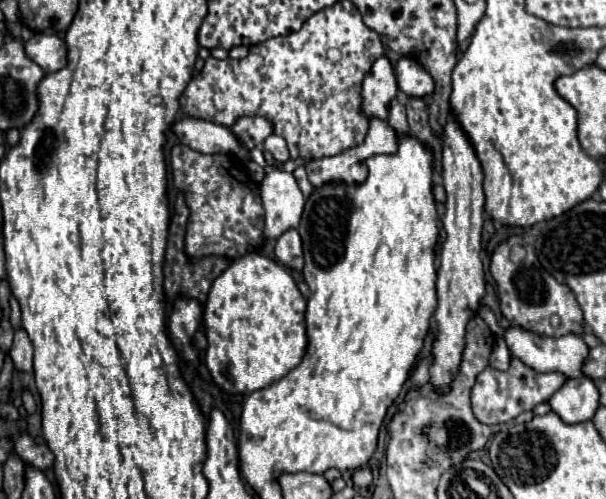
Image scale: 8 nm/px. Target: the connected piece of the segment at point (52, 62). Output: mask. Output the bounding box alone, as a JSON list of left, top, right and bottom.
[25,33,67,73]

